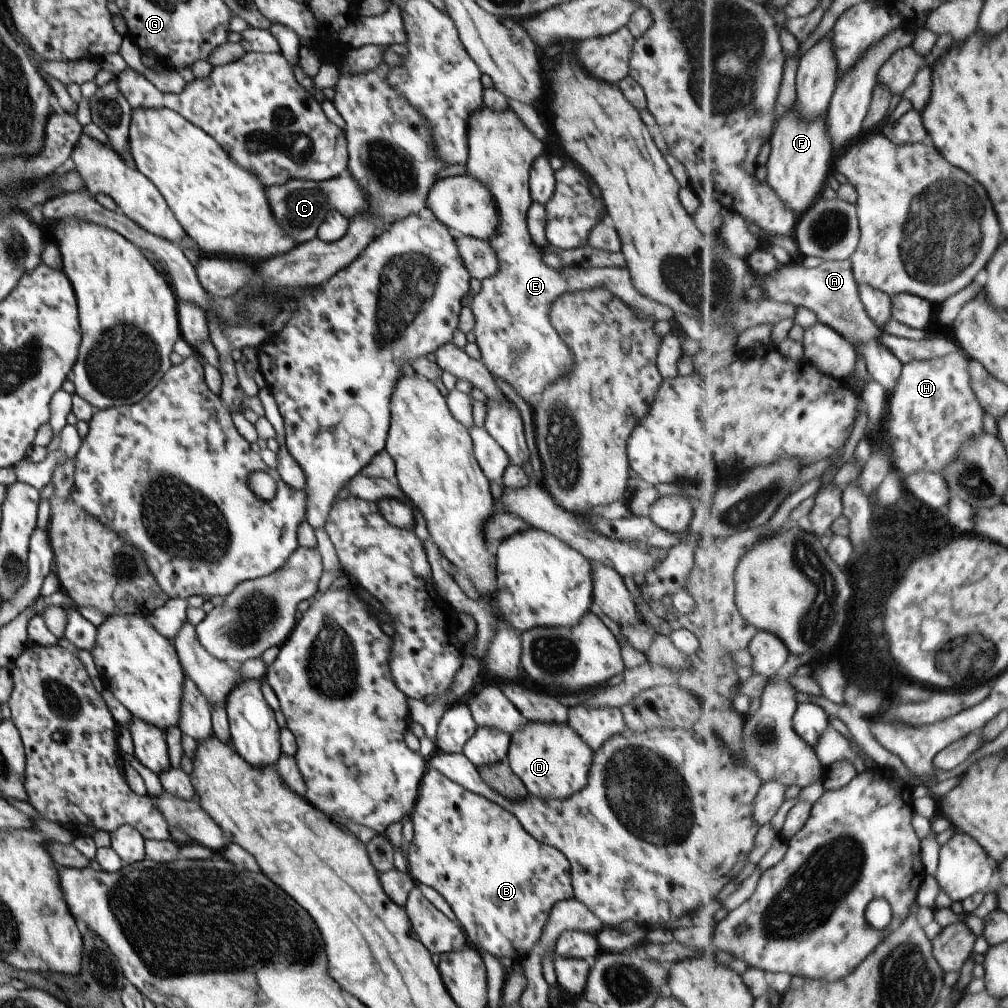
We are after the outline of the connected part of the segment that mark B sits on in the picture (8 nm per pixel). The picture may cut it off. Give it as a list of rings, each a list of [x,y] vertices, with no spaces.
[[[428,768],[420,781],[419,795],[417,796],[413,812],[410,814],[410,819],[413,822],[414,836],[410,846],[408,846],[407,863],[416,884],[426,884],[426,886],[434,888],[436,892],[439,892],[446,899],[456,918],[460,920],[466,939],[468,939],[472,946],[476,946],[475,948],[481,947],[498,958],[508,956],[512,964],[520,964],[530,952],[533,944],[538,942],[551,908],[559,900],[573,897],[569,860],[559,850],[538,842],[531,834],[528,834],[528,831],[524,830],[519,820],[510,811],[492,802],[490,799],[484,798],[481,794],[466,790],[463,786],[456,784],[456,782],[434,769]]]

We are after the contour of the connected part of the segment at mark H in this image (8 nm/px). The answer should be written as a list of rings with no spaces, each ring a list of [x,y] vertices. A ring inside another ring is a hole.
[[[965,352],[932,360],[912,361],[903,368],[895,391],[890,394],[886,433],[896,468],[904,476],[918,471],[944,474],[959,448],[972,436],[984,432],[984,411],[972,386],[970,357]]]

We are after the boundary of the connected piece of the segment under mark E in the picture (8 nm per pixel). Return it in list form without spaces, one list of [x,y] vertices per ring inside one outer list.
[[[482,105],[476,112],[473,112],[467,120],[467,145],[467,174],[488,186],[501,216],[497,235],[488,241],[496,253],[499,268],[493,277],[481,282],[480,292],[471,298],[469,304],[475,316],[473,332],[476,336],[476,344],[481,350],[481,360],[492,376],[509,382],[528,404],[533,404],[549,384],[552,384],[559,376],[565,375],[572,368],[574,357],[566,343],[562,342],[549,317],[551,304],[556,300],[556,297],[567,292],[606,287],[628,306],[631,306],[640,316],[650,317],[654,322],[673,319],[675,312],[669,306],[640,294],[635,289],[627,268],[580,269],[579,267],[566,267],[562,268],[564,272],[561,274],[559,270],[544,265],[542,254],[531,241],[526,222],[526,211],[533,201],[529,189],[529,172],[532,163],[543,154],[544,144],[535,134],[532,134],[532,131],[509,106],[507,109],[495,111]]]

